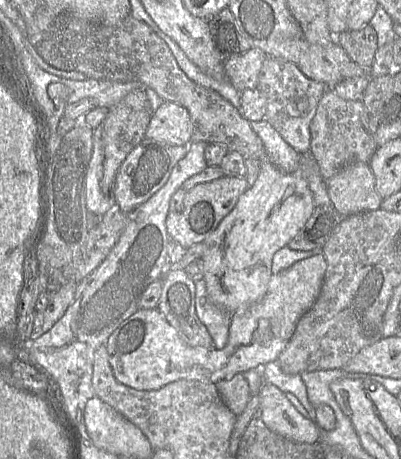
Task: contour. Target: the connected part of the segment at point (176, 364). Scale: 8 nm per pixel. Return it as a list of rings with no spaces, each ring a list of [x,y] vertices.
[[[322,253],[299,260],[289,268],[272,274],[262,299],[231,314],[229,339],[221,350],[192,347],[178,336],[157,308],[139,309],[105,342],[115,378],[137,390],[158,390],[181,379],[217,384],[237,373],[260,369],[278,359],[299,320],[316,302],[326,269],[327,262]]]

